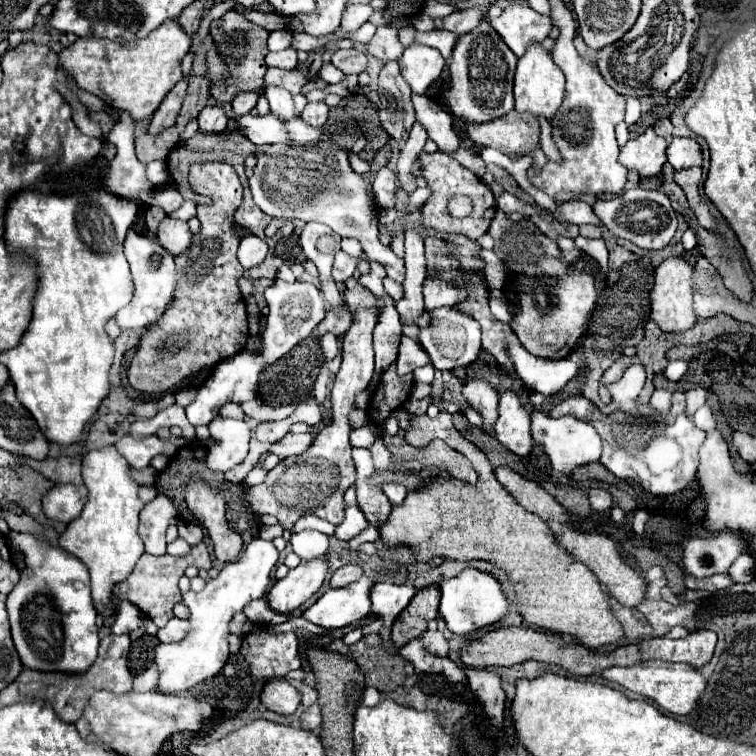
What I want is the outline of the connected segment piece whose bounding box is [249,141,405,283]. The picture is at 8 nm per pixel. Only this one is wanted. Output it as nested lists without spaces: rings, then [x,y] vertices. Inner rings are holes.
[[[319,141],[309,145],[271,145],[265,153],[257,157],[257,165],[253,167],[253,175],[249,177],[249,185],[253,201],[263,213],[283,219],[319,221],[329,225],[341,237],[355,237],[361,241],[361,247],[371,261],[381,263],[391,279],[403,283],[403,259],[399,259],[387,245],[379,243],[373,185],[367,181],[367,177],[351,169],[349,151],[339,147],[335,141]],[[335,187],[343,187],[343,191],[337,191]]]

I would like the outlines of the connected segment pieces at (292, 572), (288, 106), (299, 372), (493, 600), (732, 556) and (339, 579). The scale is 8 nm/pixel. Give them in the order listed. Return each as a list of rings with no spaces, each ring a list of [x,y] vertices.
[[[321,555],[307,563],[299,563],[295,569],[289,569],[289,573],[283,579],[275,581],[269,591],[267,601],[271,609],[279,613],[295,611],[301,603],[305,603],[313,593],[319,591],[327,577],[327,569],[327,555]]]
[[[269,87],[269,89],[265,89],[265,97],[267,97],[269,105],[271,105],[271,113],[279,121],[287,123],[287,121],[299,117],[297,111],[295,111],[295,105],[293,105],[293,97],[291,97],[291,93],[287,89]]]
[[[311,337],[311,339],[301,341],[297,347],[293,347],[289,351],[289,355],[281,357],[279,361],[267,365],[261,371],[261,375],[259,375],[259,399],[271,407],[291,405],[291,403],[303,401],[309,395],[309,391],[313,389],[313,383],[315,383],[315,377],[317,377],[321,365],[323,365],[323,351],[321,351],[319,339]]]
[[[467,567],[455,579],[443,579],[439,587],[441,587],[441,619],[445,621],[447,629],[455,635],[465,637],[473,631],[489,627],[501,621],[509,611],[507,595],[503,593],[501,583],[491,573]]]
[[[721,531],[705,539],[689,539],[683,551],[685,571],[695,577],[725,573],[747,549],[747,539],[737,531]]]
[[[347,563],[343,567],[339,567],[333,577],[331,577],[331,587],[345,587],[353,581],[357,581],[357,577],[361,577],[363,569],[357,563]]]

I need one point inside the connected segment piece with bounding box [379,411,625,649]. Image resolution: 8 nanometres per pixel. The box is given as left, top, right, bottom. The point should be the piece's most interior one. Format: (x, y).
(447, 517)

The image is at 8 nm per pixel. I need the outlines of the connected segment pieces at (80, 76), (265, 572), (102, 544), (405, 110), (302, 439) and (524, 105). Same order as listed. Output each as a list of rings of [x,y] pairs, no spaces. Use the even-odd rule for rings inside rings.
[[[169,19],[131,47],[101,37],[81,37],[59,53],[59,67],[75,79],[79,89],[97,95],[113,109],[129,111],[137,121],[151,117],[165,95],[183,77],[181,59],[189,49],[191,37],[175,19]]]
[[[253,539],[239,555],[237,561],[227,563],[215,579],[207,581],[207,591],[183,593],[183,603],[189,607],[191,617],[205,617],[207,623],[191,625],[191,639],[179,643],[161,643],[155,649],[155,661],[159,665],[159,691],[161,693],[183,693],[197,683],[217,675],[229,657],[229,621],[235,613],[243,611],[253,599],[263,599],[269,591],[269,575],[277,565],[279,551],[271,541]],[[199,637],[199,639],[195,639]]]
[[[113,445],[93,449],[83,457],[83,481],[89,489],[89,501],[85,503],[83,513],[67,525],[65,533],[61,533],[59,547],[73,553],[89,567],[93,605],[101,615],[109,617],[115,611],[111,603],[113,585],[125,581],[145,553],[143,541],[137,533],[139,513],[145,503],[139,497],[139,485],[131,475],[129,463]]]
[[[397,61],[385,63],[379,73],[379,99],[379,119],[383,129],[399,143],[399,147],[403,147],[415,123],[415,111],[411,89],[403,81]]]
[[[287,433],[281,441],[277,441],[275,445],[271,445],[269,453],[275,453],[279,457],[291,457],[291,455],[299,455],[303,451],[307,451],[311,445],[313,445],[315,437],[311,433],[303,433],[303,435],[293,435],[293,433]]]
[[[531,43],[525,51],[523,57],[517,61],[517,71],[515,71],[515,109],[517,111],[527,111],[533,115],[545,115],[551,119],[555,111],[561,105],[561,95],[565,89],[565,75],[563,71],[553,63],[551,53],[541,45],[541,43]]]

